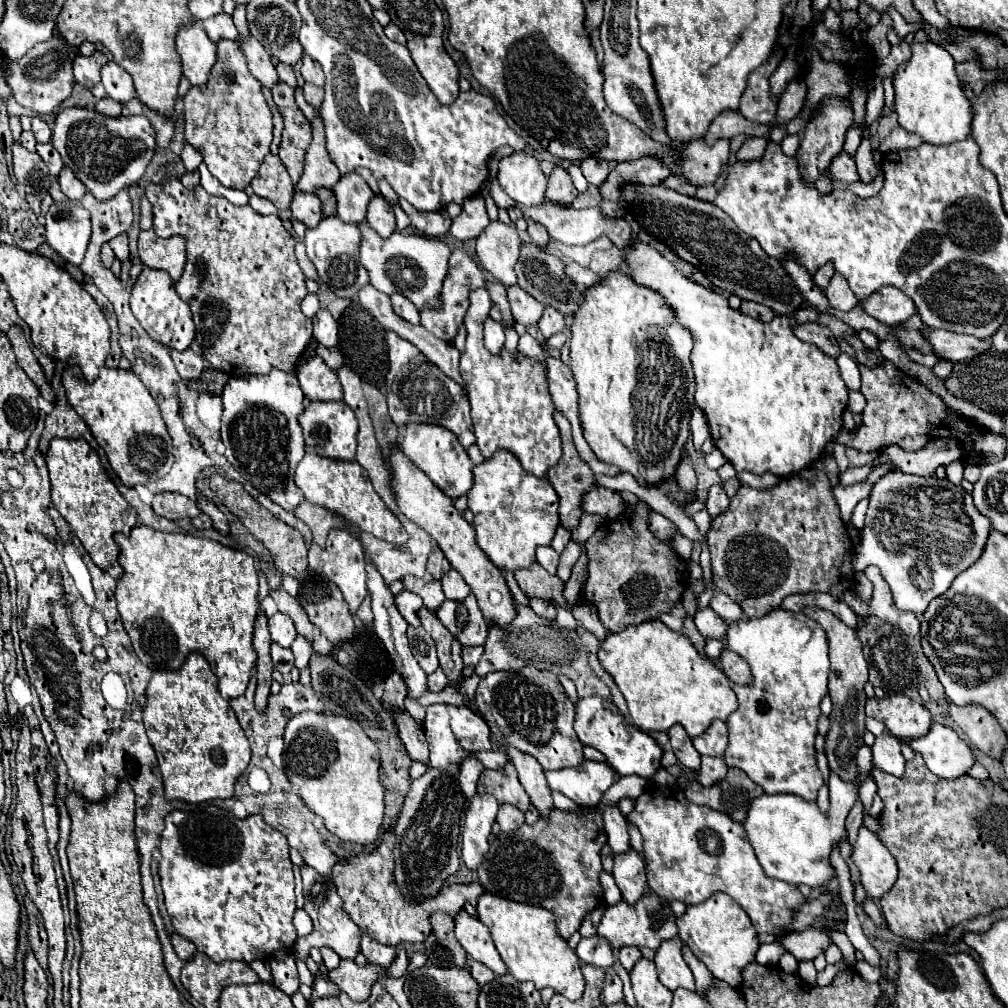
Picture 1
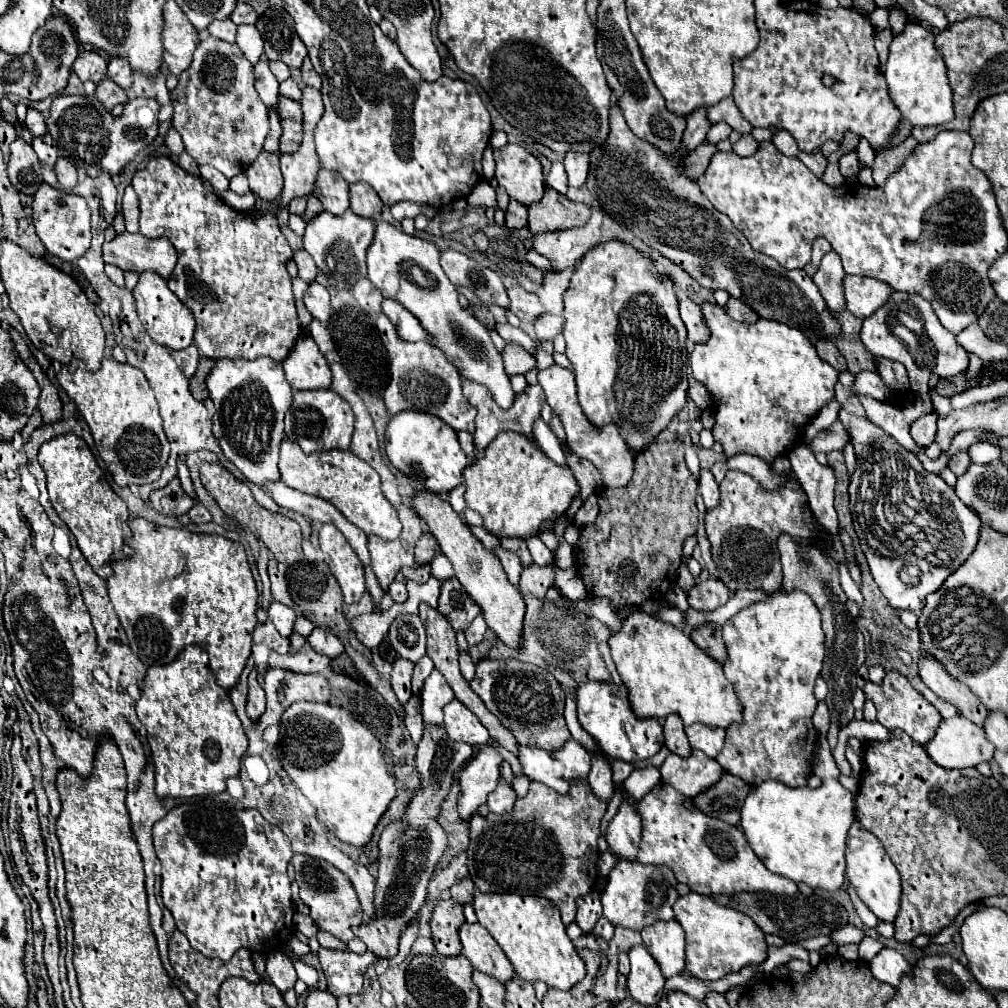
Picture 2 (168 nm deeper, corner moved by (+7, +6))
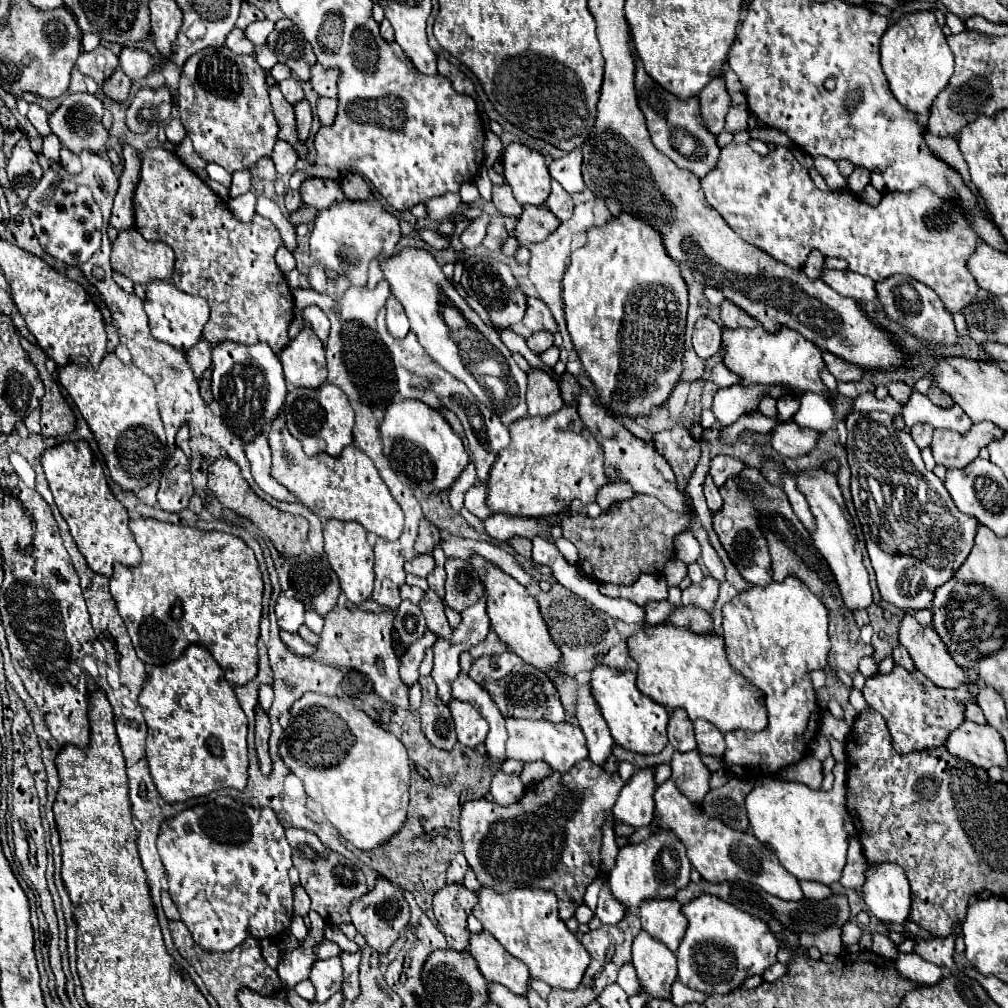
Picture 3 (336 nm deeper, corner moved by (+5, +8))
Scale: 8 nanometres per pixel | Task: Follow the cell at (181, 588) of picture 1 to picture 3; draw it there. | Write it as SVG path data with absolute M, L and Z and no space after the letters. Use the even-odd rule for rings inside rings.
M135 518L129 522L129 528L143 552L143 560L135 568L115 564L109 586L137 656L145 664L157 666L179 658L189 644L201 644L217 660L231 686L247 684L257 672L257 638L263 596L263 578L253 550L233 534L205 532L159 522L155 518Z

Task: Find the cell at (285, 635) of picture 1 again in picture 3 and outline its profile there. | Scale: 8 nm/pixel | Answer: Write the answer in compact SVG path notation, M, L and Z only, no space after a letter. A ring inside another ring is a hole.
M279 596L277 604L275 604L275 614L277 614L277 622L281 630L287 632L297 632L299 626L303 624L303 614L305 614L305 606L295 600L295 598L287 598L287 596Z

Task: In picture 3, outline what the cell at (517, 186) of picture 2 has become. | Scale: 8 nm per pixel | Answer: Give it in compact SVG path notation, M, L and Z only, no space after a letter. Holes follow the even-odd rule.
M509 144L503 154L503 176L511 186L513 196L519 204L545 204L549 196L549 170L541 152L531 150L523 144Z

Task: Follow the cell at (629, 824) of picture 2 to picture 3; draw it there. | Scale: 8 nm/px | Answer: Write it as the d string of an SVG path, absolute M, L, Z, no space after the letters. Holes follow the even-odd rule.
M639 770L631 776L631 780L623 786L615 806L613 818L619 824L627 824L635 830L649 826L653 820L653 792L655 792L653 770Z

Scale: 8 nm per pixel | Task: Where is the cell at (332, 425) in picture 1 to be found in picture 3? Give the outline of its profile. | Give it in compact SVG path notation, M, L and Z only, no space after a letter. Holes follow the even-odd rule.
M323 384L321 388L307 390L307 388L291 388L285 402L285 418L289 432L303 444L303 452L307 456L311 454L329 454L339 456L339 452L353 442L351 430L355 424L353 408L349 406L347 396L341 388L333 384Z

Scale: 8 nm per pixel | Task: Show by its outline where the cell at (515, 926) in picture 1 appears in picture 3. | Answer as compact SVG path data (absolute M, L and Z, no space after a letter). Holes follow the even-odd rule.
M481 888L477 892L473 914L511 956L527 964L531 978L543 980L549 986L563 990L575 990L579 986L589 966L589 954L559 918L557 896L553 892L539 888L521 888L499 894L491 888Z

